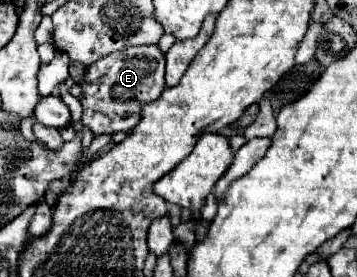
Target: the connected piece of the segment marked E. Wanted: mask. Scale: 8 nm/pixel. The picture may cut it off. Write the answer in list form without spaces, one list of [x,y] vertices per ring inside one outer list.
[[[136,46],[128,50],[114,52],[96,64],[92,64],[86,74],[86,82],[82,86],[84,98],[84,116],[82,124],[86,124],[94,134],[114,134],[114,132],[128,132],[140,122],[142,104],[154,102],[164,86],[164,66],[166,56],[164,52],[154,46]]]

